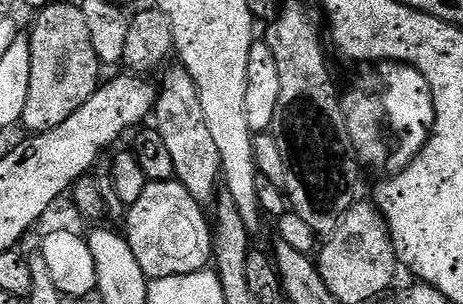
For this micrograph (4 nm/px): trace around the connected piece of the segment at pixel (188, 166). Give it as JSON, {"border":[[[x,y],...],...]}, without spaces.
{"border":[[[174,63],[162,77],[162,89],[160,85],[154,102],[152,125],[157,129],[160,139],[164,139],[168,155],[172,155],[176,180],[199,205],[209,206],[220,192],[220,151],[216,151],[216,143],[212,140],[212,134],[208,132],[208,122],[204,120],[204,110],[200,107],[200,91],[196,91],[192,75],[188,75],[181,63]]]}

